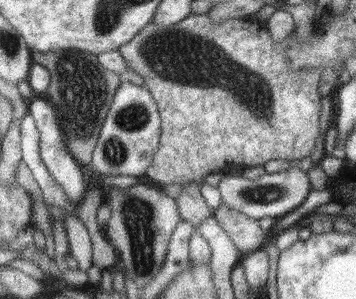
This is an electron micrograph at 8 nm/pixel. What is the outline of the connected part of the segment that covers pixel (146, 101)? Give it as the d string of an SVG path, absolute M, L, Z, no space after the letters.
M122 82L116 90L99 139L93 150L91 165L101 175L142 176L152 164L161 137L161 116L157 102L146 87Z

